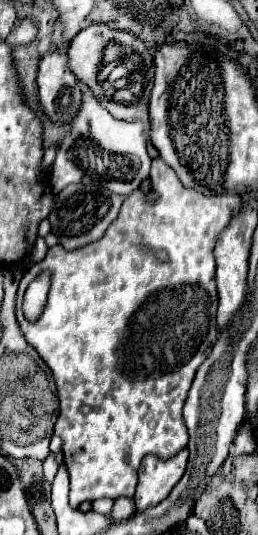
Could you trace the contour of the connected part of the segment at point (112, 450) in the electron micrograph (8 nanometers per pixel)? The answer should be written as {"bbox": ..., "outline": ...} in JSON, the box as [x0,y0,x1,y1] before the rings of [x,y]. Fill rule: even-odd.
{"bbox":[16,158,242,508],"outline":[[[160,158],[152,160],[150,180],[152,180],[152,188],[154,188],[154,194],[156,194],[152,204],[150,204],[150,200],[146,200],[146,194],[142,194],[142,192],[128,194],[124,204],[122,204],[122,212],[118,214],[118,220],[114,220],[114,224],[110,224],[110,228],[106,230],[106,234],[100,240],[96,240],[94,244],[86,244],[86,246],[82,246],[74,252],[66,252],[60,244],[52,246],[42,262],[32,264],[28,268],[28,272],[20,280],[18,294],[16,294],[16,318],[18,318],[20,330],[24,332],[26,340],[36,348],[40,358],[48,364],[48,368],[52,370],[54,380],[56,380],[56,388],[58,388],[58,394],[60,394],[60,414],[58,414],[58,420],[56,420],[56,426],[54,426],[54,434],[62,438],[64,464],[66,464],[68,474],[70,474],[70,506],[72,508],[78,508],[86,500],[88,502],[94,502],[98,498],[116,500],[120,496],[132,498],[134,490],[136,490],[136,482],[138,482],[138,468],[140,468],[140,462],[142,462],[144,456],[156,454],[158,458],[166,460],[166,458],[174,456],[176,452],[180,452],[182,448],[186,448],[188,432],[186,432],[186,426],[184,426],[184,420],[182,420],[182,406],[184,406],[184,400],[186,400],[188,390],[192,386],[194,372],[210,356],[214,342],[218,340],[214,248],[218,236],[222,234],[226,224],[232,220],[234,212],[242,210],[240,196],[230,196],[230,194],[222,194],[222,196],[210,194],[210,196],[206,196],[206,194],[200,194],[200,192],[190,192],[190,190],[182,188],[178,176],[174,176],[172,168],[166,166]],[[160,250],[164,250],[168,254],[168,260],[160,260],[156,256]],[[40,270],[52,272],[52,286],[50,286],[50,292],[48,292],[48,304],[46,304],[44,314],[40,316],[38,322],[28,322],[22,314],[22,298],[24,298],[28,284],[40,274]]]}

